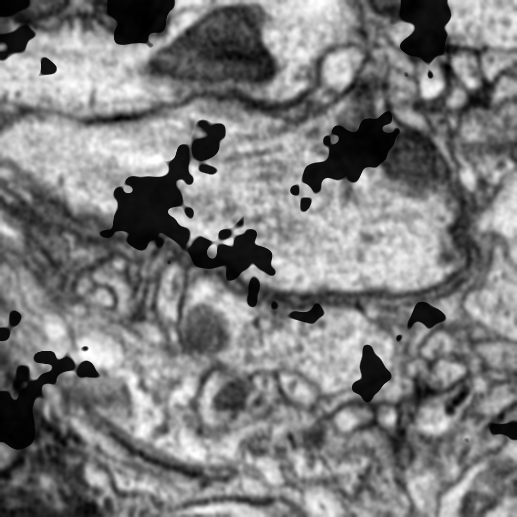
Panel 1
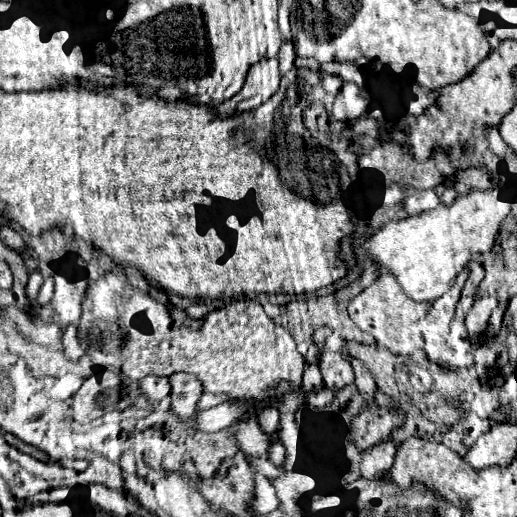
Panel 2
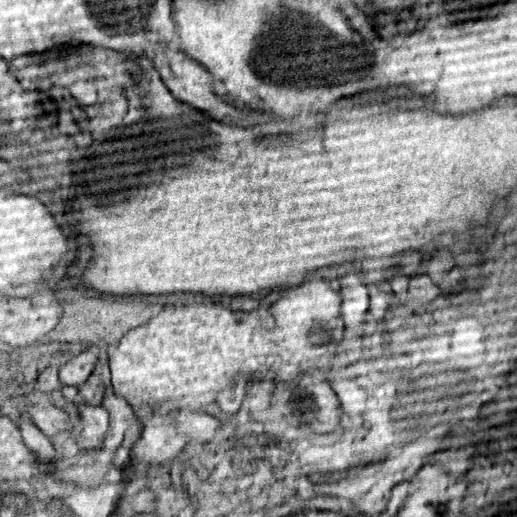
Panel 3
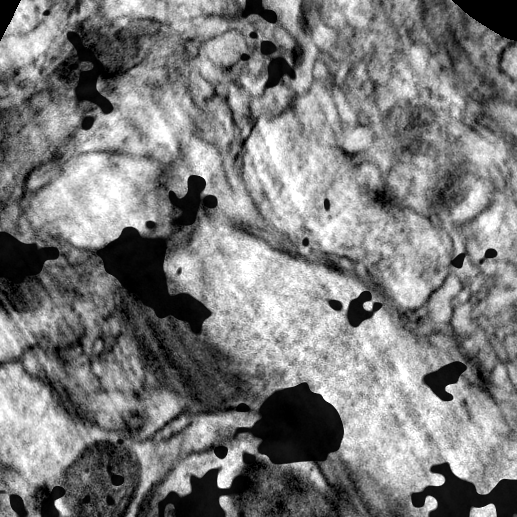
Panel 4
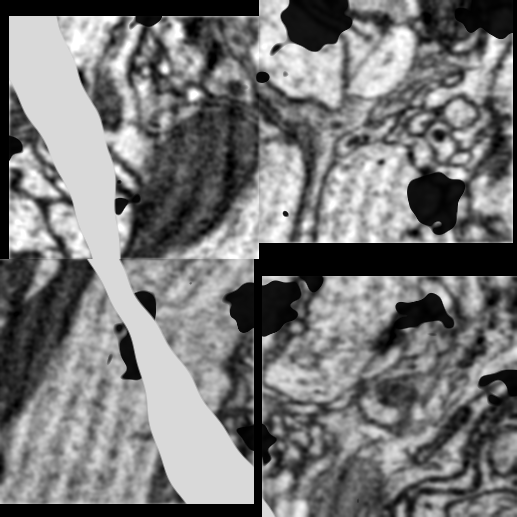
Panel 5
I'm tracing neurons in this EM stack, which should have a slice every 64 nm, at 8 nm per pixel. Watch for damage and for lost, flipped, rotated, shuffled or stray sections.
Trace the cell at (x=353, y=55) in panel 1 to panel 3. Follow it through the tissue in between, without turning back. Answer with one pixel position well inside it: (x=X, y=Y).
(x=189, y=84)

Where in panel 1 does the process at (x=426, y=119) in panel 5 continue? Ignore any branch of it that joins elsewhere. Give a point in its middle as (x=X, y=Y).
(x=417, y=369)

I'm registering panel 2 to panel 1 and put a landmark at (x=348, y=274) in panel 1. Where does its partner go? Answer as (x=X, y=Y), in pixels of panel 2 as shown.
(x=253, y=272)

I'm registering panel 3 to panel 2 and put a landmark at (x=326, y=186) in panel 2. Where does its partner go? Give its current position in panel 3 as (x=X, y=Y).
(x=95, y=174)

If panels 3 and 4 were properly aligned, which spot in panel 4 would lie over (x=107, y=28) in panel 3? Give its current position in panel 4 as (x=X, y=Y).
(x=103, y=448)

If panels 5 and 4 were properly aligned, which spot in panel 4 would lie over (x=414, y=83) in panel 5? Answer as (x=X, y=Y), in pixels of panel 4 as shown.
(x=184, y=88)

